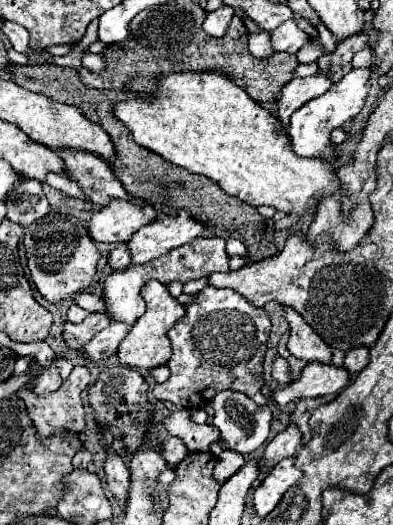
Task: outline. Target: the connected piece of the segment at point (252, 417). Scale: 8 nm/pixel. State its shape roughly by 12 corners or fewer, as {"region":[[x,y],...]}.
{"region":[[246,393],[210,399],[212,423],[226,449],[254,453],[266,441],[272,413]]}

